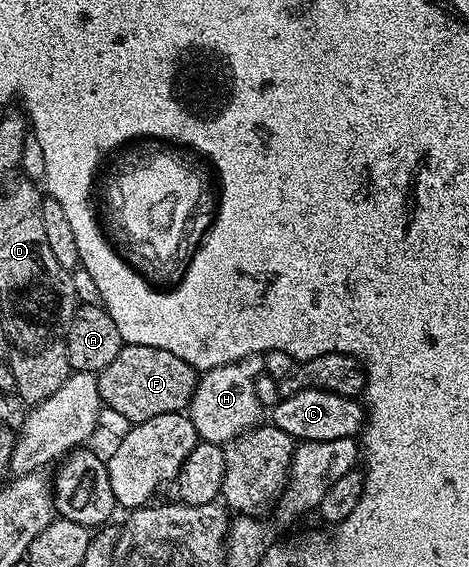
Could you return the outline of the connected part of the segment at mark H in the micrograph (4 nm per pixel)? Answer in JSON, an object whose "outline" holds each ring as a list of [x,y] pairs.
{"outline":[[[232,364],[230,366],[218,366],[212,370],[204,370],[198,375],[195,391],[191,397],[189,407],[189,417],[196,435],[205,442],[217,442],[226,444],[232,442],[239,434],[244,434],[246,430],[250,430],[260,425],[262,416],[264,417],[265,408],[257,400],[257,390],[255,388],[255,379],[252,371],[246,370],[246,365]]]}

